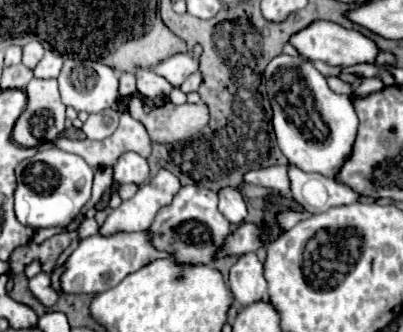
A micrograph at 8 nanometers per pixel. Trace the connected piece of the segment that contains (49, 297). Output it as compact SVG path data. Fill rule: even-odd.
M38 272L34 278L30 278L30 282L28 282L28 288L30 288L30 292L50 310L54 304L56 304L56 300L58 300L58 294L52 290L51 286L51 272Z

